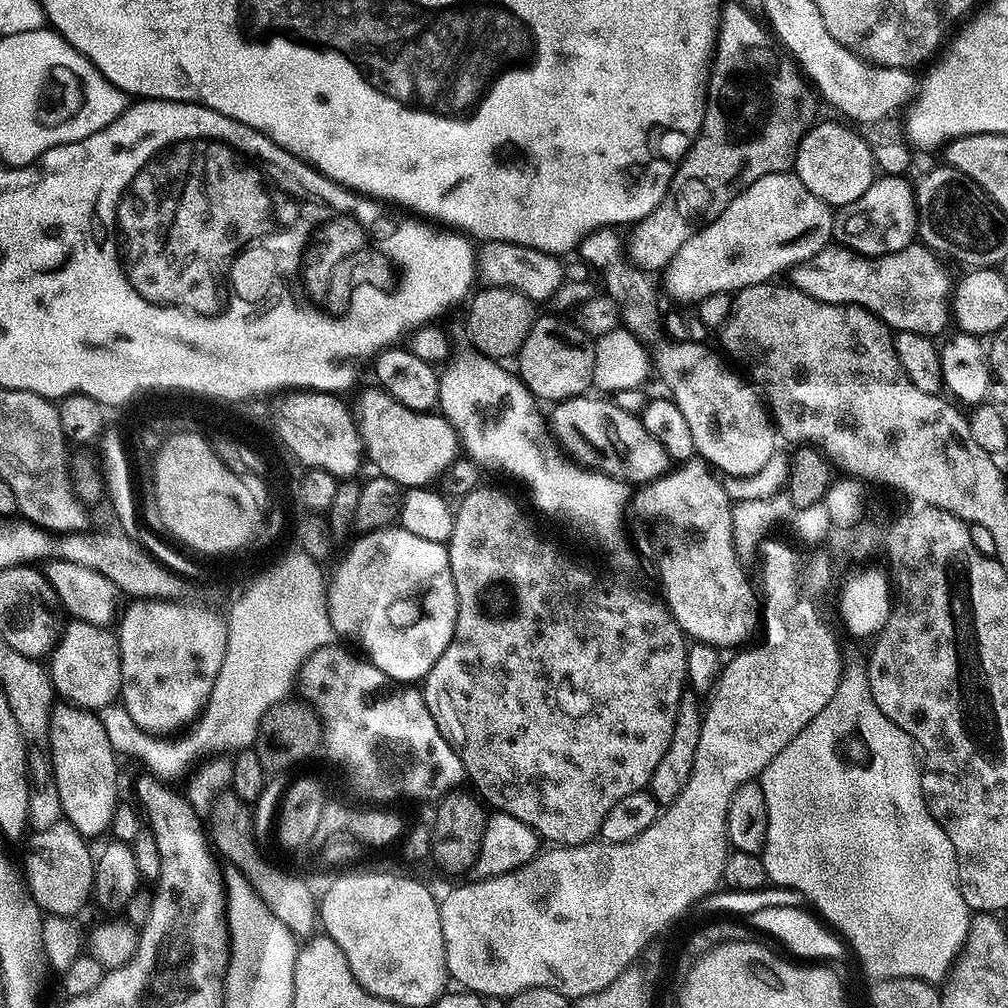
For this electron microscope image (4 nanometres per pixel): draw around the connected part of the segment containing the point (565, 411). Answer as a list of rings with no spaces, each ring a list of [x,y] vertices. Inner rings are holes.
[[[589,395],[571,396],[551,408],[550,428],[563,450],[579,467],[613,477],[630,486],[646,484],[669,471],[672,461],[642,426],[639,417],[625,412],[611,399]]]

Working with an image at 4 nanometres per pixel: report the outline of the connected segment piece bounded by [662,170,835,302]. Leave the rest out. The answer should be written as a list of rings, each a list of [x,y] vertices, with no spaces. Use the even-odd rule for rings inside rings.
[[[789,170],[779,172],[778,174],[766,174],[762,178],[758,178],[758,182],[754,182],[746,190],[742,190],[730,202],[730,206],[726,206],[726,210],[722,210],[722,214],[718,214],[718,218],[714,218],[714,222],[710,222],[701,232],[695,232],[691,238],[682,246],[682,250],[678,250],[678,254],[674,254],[674,258],[668,264],[668,267],[663,269],[662,277],[668,286],[668,292],[676,300],[692,300],[691,302],[699,302],[702,298],[714,294],[715,292],[727,292],[735,294],[740,289],[750,287],[752,284],[766,284],[777,279],[779,272],[787,273],[789,270],[796,267],[797,264],[807,264],[813,257],[827,247],[831,241],[833,222],[835,220],[834,212],[822,200],[816,198],[806,186],[802,184],[800,179],[796,177],[795,171]]]

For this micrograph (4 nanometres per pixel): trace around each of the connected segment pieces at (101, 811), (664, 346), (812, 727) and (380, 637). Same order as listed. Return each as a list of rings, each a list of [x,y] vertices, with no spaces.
[[[57,703],[52,709],[46,747],[58,782],[58,798],[62,798],[63,819],[85,838],[100,836],[103,832],[105,835],[112,827],[118,803],[116,783],[120,776],[116,773],[118,754],[110,746],[110,738],[106,738],[106,726],[102,726],[99,715],[74,704]]]
[[[664,340],[654,348],[654,368],[662,379],[668,383],[670,399],[682,410],[686,422],[690,426],[690,435],[694,438],[694,446],[701,461],[707,462],[717,473],[725,477],[749,476],[758,474],[766,462],[778,450],[778,433],[770,419],[767,407],[762,406],[762,396],[747,379],[739,380],[726,365],[720,361],[719,351],[711,352],[707,343],[693,344],[691,340]]]
[[[849,663],[840,676],[838,688],[834,690],[834,698],[822,706],[820,713],[806,725],[766,766],[766,770],[760,773],[758,783],[766,802],[766,834],[762,847],[762,859],[766,866],[766,874],[769,881],[780,888],[793,888],[801,892],[810,903],[811,907],[843,939],[847,947],[856,951],[860,964],[876,976],[877,981],[901,980],[902,978],[915,978],[929,982],[943,981],[951,973],[960,952],[967,942],[968,929],[972,925],[973,913],[966,906],[966,898],[962,898],[962,890],[958,882],[958,866],[956,865],[956,851],[946,834],[946,830],[935,818],[928,813],[928,804],[924,801],[924,795],[920,789],[921,765],[918,763],[918,752],[912,739],[908,737],[874,702],[874,694],[870,694],[868,685],[868,669],[863,663]]]
[[[399,526],[377,528],[359,538],[361,540],[351,541],[352,549],[341,558],[326,588],[332,631],[337,637],[356,639],[364,647],[363,655],[375,668],[382,670],[389,681],[423,681],[434,662],[442,658],[442,650],[450,646],[458,614],[447,547],[438,542],[426,542],[426,538],[417,538]]]

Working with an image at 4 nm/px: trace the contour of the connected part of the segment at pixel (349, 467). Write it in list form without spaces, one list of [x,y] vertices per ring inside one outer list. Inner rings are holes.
[[[311,392],[308,396],[292,396],[289,404],[284,404],[286,413],[286,444],[292,444],[295,452],[300,452],[298,458],[305,469],[325,468],[332,476],[337,478],[352,478],[360,468],[360,463],[365,463],[366,451],[364,440],[360,437],[360,426],[357,417],[343,404],[339,395],[331,392]]]

